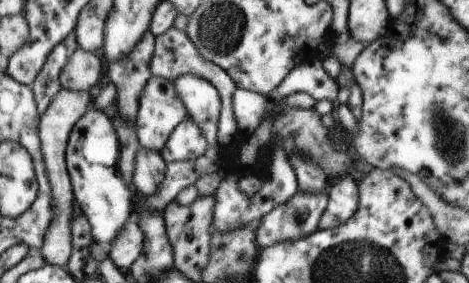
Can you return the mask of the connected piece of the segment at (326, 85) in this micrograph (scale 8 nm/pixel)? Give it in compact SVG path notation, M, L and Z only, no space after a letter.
M317 57L297 65L270 94L269 99L279 102L285 97L302 92L313 97L316 102L328 100L337 103L338 89L337 82L325 72L322 60Z

